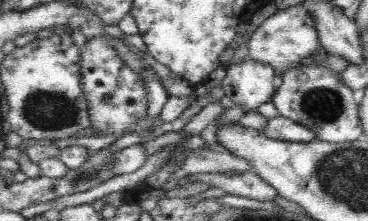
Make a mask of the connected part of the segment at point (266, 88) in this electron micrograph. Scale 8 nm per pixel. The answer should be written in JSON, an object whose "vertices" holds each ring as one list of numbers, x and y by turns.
{"vertices":[[246,59,227,68,221,87,224,95,245,114,258,113,258,108,274,97,279,81,277,73,278,70,266,63]]}

